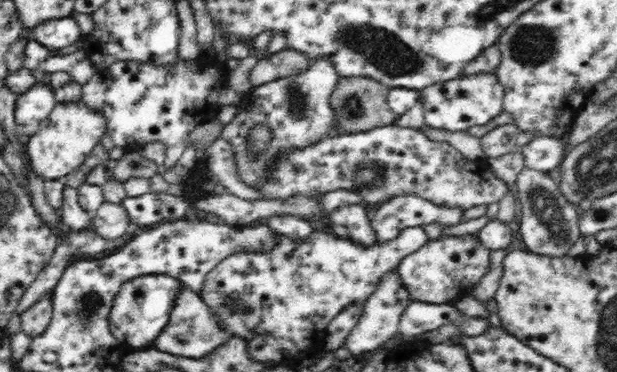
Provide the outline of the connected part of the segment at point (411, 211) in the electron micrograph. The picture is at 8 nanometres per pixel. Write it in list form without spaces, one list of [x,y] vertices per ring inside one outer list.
[[[396,196],[377,207],[371,226],[381,244],[382,241],[398,237],[408,227],[435,222],[458,225],[462,221],[462,213],[458,208],[436,206],[418,196]]]

